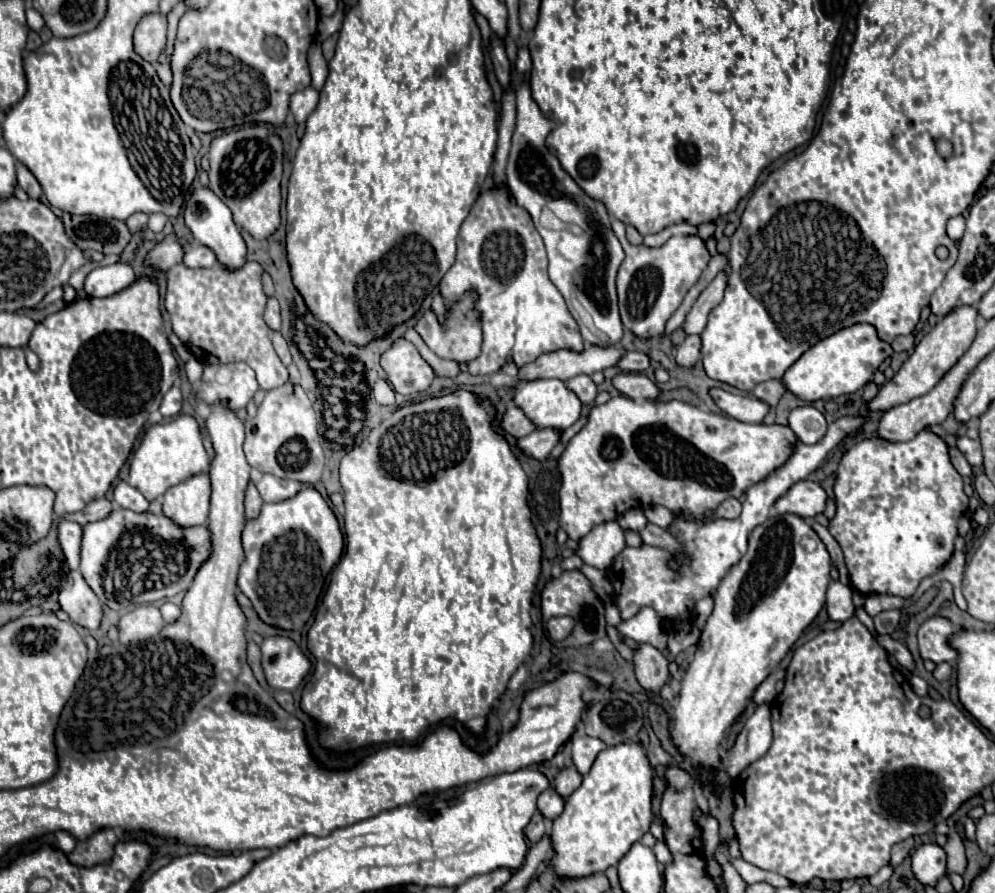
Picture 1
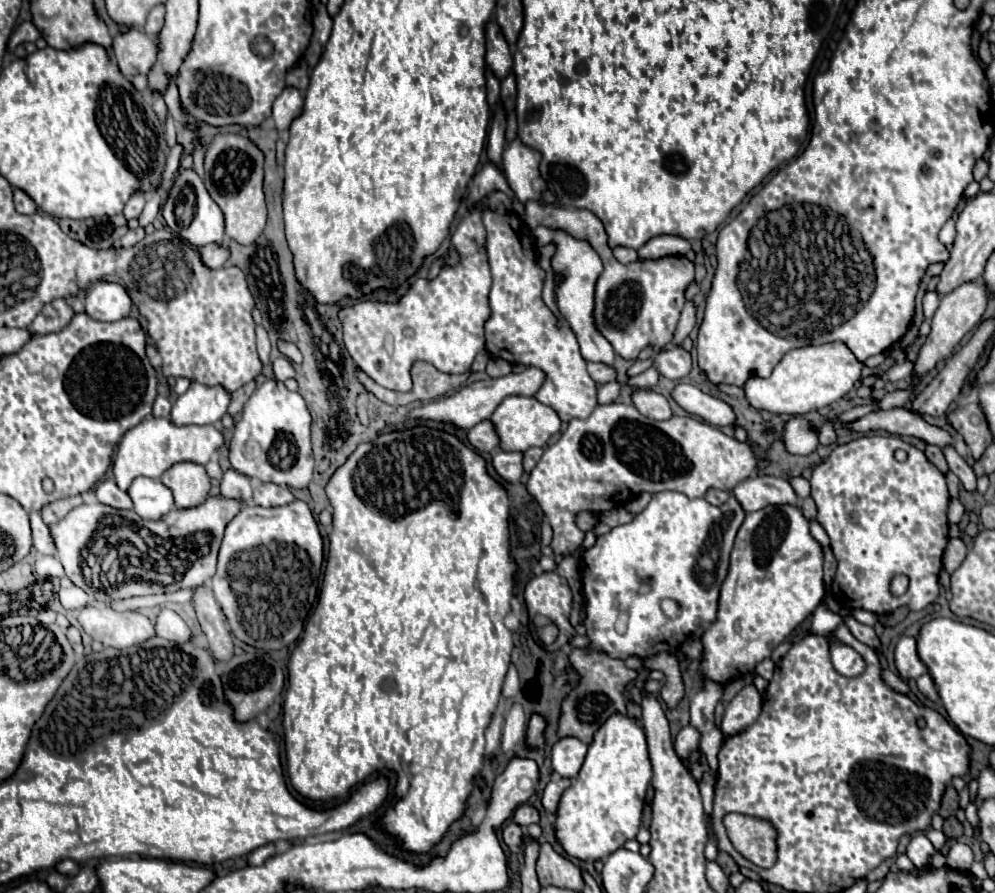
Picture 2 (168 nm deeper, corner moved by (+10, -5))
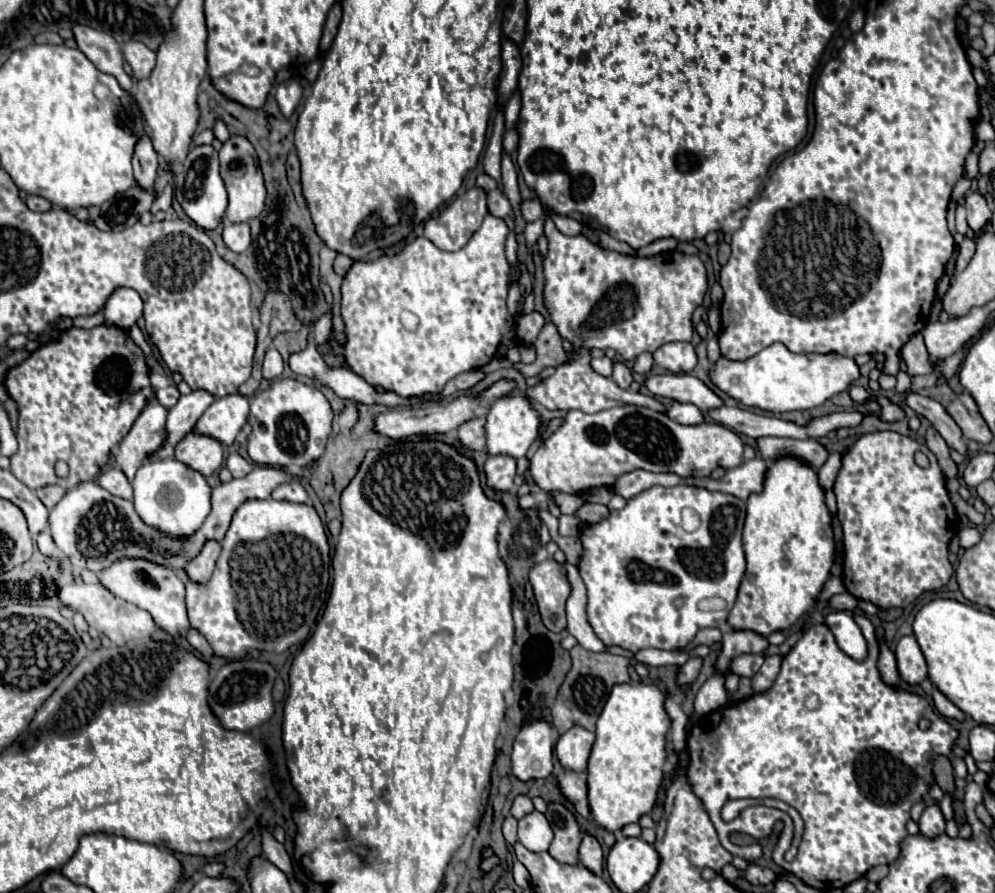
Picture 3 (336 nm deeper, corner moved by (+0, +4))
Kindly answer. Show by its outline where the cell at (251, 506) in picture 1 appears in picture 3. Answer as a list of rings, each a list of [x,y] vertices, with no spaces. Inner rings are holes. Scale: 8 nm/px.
[[[232,452],[232,454],[226,458],[226,468],[232,472],[234,478],[240,478],[240,476],[246,476],[254,466],[252,466],[248,460],[244,460],[238,452]]]

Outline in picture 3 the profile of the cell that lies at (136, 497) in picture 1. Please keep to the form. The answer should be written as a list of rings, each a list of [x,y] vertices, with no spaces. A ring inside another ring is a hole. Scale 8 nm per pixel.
[[[110,468],[98,476],[98,484],[118,498],[132,500],[132,486],[120,468]]]

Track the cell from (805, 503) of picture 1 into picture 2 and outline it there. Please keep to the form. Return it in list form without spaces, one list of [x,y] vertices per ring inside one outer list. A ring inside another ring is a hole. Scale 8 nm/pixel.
[[[754,475],[732,489],[746,513],[764,509],[768,505],[798,505],[798,495],[784,479],[770,475]]]

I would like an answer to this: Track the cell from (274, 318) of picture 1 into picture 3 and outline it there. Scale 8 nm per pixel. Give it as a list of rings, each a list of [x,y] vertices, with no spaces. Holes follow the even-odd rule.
[[[274,346],[268,348],[266,358],[264,358],[264,366],[262,366],[262,378],[264,380],[276,380],[282,374],[282,356],[278,354],[278,350]]]

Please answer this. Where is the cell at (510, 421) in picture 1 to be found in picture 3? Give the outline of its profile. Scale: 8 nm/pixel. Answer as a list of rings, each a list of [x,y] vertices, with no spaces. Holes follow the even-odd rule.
[[[472,418],[458,428],[458,440],[466,450],[484,450],[484,420]]]

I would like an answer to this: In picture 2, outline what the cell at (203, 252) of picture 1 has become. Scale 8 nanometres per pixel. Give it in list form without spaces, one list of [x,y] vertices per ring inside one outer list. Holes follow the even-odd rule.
[[[204,245],[198,249],[198,253],[208,269],[218,269],[228,259],[228,247],[220,247],[220,245]]]

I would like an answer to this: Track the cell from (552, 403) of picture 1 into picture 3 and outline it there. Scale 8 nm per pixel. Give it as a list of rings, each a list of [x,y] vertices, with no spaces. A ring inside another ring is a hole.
[[[512,396],[512,398],[494,400],[494,404],[490,406],[490,410],[486,414],[486,422],[484,422],[488,456],[498,456],[498,454],[510,456],[510,458],[526,456],[528,448],[538,438],[538,424],[540,424],[540,416],[526,398]]]

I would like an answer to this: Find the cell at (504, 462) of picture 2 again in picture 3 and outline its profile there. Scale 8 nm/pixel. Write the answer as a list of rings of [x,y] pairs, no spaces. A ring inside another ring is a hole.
[[[490,456],[484,462],[486,484],[494,492],[508,492],[514,486],[516,460],[510,456]]]

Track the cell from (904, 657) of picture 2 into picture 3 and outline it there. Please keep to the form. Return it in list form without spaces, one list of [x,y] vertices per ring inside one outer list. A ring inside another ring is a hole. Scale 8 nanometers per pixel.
[[[914,636],[900,638],[896,646],[896,664],[898,664],[898,674],[906,684],[914,686],[926,678],[928,666]]]

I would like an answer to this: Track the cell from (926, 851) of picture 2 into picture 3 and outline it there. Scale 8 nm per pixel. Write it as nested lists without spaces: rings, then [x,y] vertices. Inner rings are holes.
[[[938,804],[926,806],[926,810],[922,812],[922,816],[920,816],[920,820],[918,820],[920,832],[922,832],[924,836],[928,836],[928,838],[934,838],[934,836],[942,834],[942,832],[944,832],[944,822],[946,822],[946,820],[944,820],[944,814],[942,814],[942,810],[940,810]]]

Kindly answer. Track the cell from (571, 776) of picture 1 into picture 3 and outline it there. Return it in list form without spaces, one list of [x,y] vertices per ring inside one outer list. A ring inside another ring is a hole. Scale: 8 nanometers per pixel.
[[[566,770],[562,776],[558,776],[560,788],[566,794],[566,798],[574,804],[576,812],[584,818],[590,818],[588,808],[588,784],[586,784],[586,772],[572,772]]]

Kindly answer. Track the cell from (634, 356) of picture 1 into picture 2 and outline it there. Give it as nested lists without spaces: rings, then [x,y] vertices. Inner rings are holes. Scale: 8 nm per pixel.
[[[588,363],[588,373],[596,383],[610,383],[610,381],[616,381],[618,377],[612,365],[602,365],[602,363]]]

